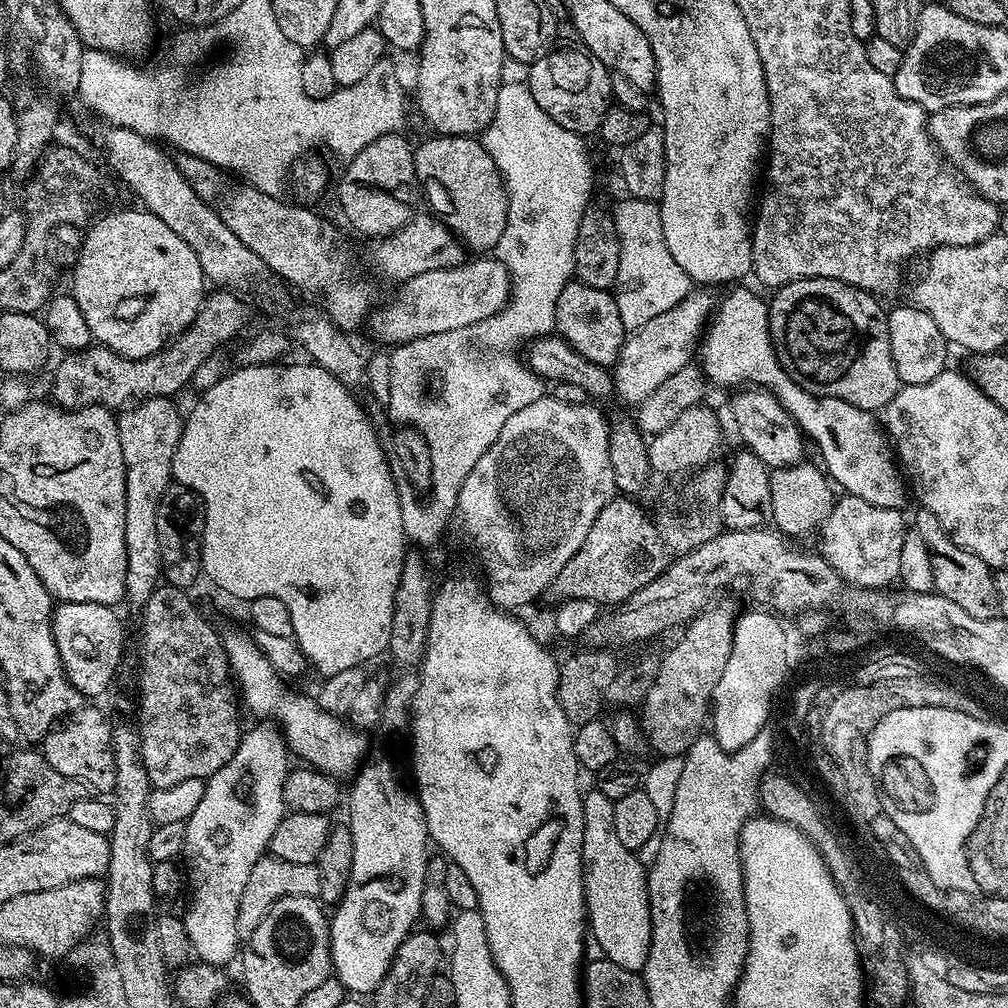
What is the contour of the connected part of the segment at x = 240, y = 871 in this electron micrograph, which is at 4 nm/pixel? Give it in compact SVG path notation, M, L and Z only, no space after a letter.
M260 722L257 728L252 728L240 737L238 750L213 776L208 777L202 802L198 802L194 814L184 821L184 851L185 860L192 869L186 872L186 880L192 883L192 893L188 896L188 913L183 913L182 919L186 926L186 934L190 941L191 951L197 961L228 966L238 956L236 943L241 943L238 934L238 902L242 898L242 890L246 886L246 878L250 878L250 870L269 851L274 830L278 830L280 820L286 815L284 807L284 783L290 771L290 753L284 737L280 735L279 727L268 722Z

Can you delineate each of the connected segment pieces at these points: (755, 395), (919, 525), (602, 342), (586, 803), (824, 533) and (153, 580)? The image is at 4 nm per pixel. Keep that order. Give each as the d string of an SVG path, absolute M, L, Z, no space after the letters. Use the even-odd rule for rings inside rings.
M740 390L733 396L736 397L732 400L732 416L736 419L736 428L744 439L743 447L747 451L753 452L769 469L785 468L805 459L806 437L796 424L796 419L780 405L780 399L771 391Z
M917 507L915 511L914 530L918 534L922 534L922 542L926 542L926 546L930 550L930 562L934 565L935 591L939 592L941 596L950 598L950 602L956 603L957 606L962 606L962 610L966 610L966 614L972 615L973 618L997 619L1000 603L998 602L994 569L986 562L982 562L982 558L978 558L978 554L955 544L948 537L948 532L942 526L942 522L938 522L938 518L934 518L934 514L930 514L930 510Z
M569 282L558 294L555 331L567 344L574 346L582 358L590 358L590 362L605 366L615 365L620 357L620 347L626 339L626 329L622 314L618 314L615 295L603 288L579 282Z
M595 788L589 789L589 793L587 791L583 797L583 888L590 934L602 946L605 959L617 963L624 970L641 973L649 957L650 942L653 938L647 867L641 863L637 853L619 841L618 834L615 833L613 808L615 801Z
M844 494L841 497L833 503L830 514L818 529L819 555L830 562L853 589L895 585L900 579L905 513L899 508L874 506L858 496Z
M150 396L121 411L116 425L118 442L122 442L122 458L126 466L126 590L127 603L132 603L136 610L143 609L144 604L154 594L162 580L160 547L158 546L158 502L166 494L168 485L173 483L172 463L182 438L185 417L176 409L175 399L167 396Z

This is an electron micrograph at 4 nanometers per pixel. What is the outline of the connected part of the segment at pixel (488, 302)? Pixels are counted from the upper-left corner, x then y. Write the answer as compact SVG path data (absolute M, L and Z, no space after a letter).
M495 258L472 259L457 268L426 270L426 274L403 281L399 285L400 297L397 300L373 307L366 321L367 327L372 327L378 339L395 346L417 340L419 336L459 333L499 315L512 295L512 280L508 277L506 266Z

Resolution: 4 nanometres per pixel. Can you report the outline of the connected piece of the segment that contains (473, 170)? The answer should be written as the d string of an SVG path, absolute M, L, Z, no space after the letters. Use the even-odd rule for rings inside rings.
M429 135L429 140L424 140L415 145L416 154L416 179L422 189L422 196L428 199L428 204L438 219L447 228L452 229L457 237L473 253L488 254L493 251L502 238L502 230L506 230L506 214L508 213L508 192L504 189L504 177L496 169L494 158L484 149L479 139L471 136L442 136Z

